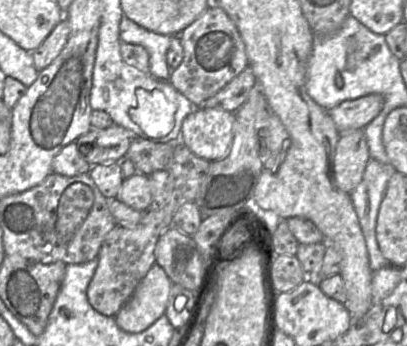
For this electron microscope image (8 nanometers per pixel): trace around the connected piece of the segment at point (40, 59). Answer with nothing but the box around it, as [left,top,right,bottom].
[32,18,70,72]

